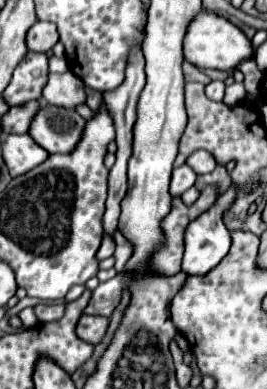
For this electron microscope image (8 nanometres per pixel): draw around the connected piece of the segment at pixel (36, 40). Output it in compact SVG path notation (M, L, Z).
M37 22L35 26L31 26L27 34L27 46L31 52L49 52L57 42L59 42L57 26L49 22Z

